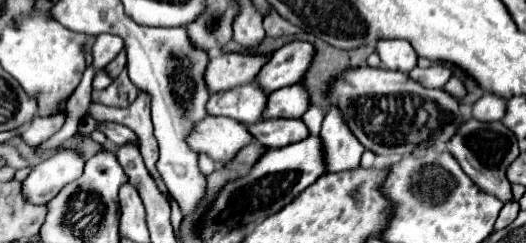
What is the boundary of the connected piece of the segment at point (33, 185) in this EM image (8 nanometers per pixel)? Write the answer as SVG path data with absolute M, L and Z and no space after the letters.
M58 150L48 160L36 164L22 180L22 196L34 204L46 204L68 182L82 174L84 158L76 150Z

